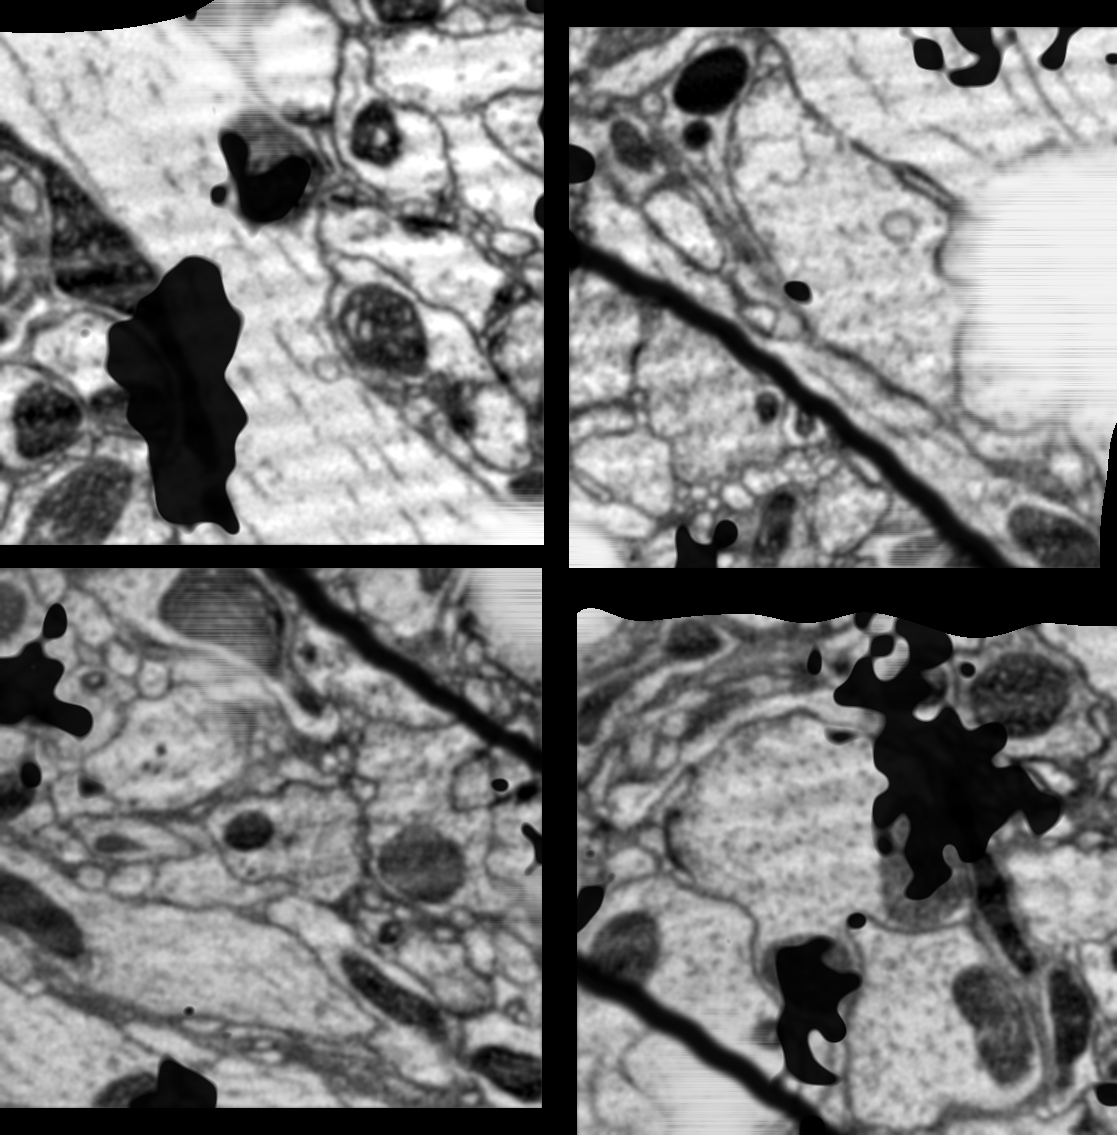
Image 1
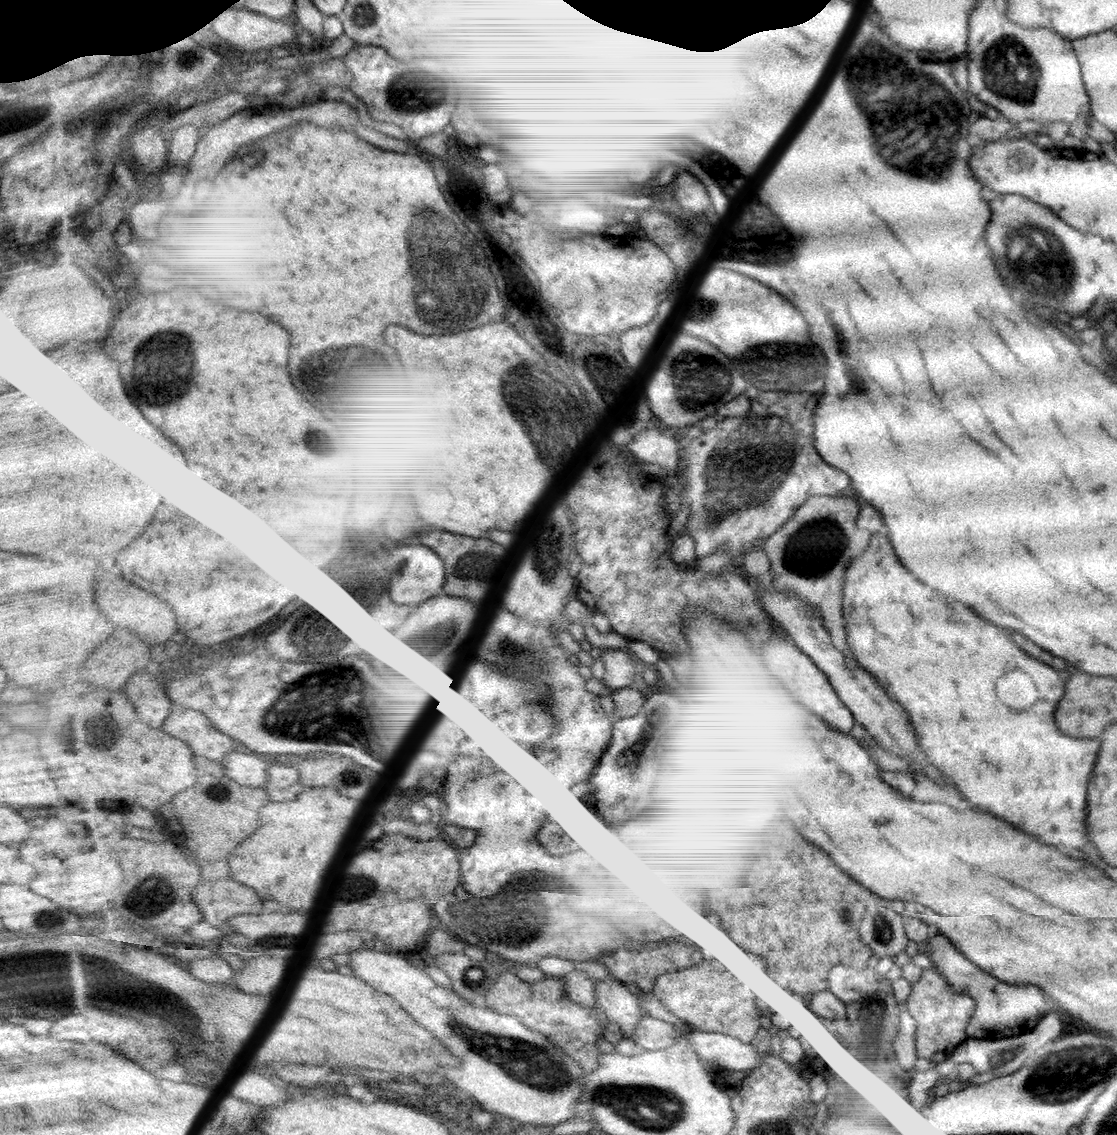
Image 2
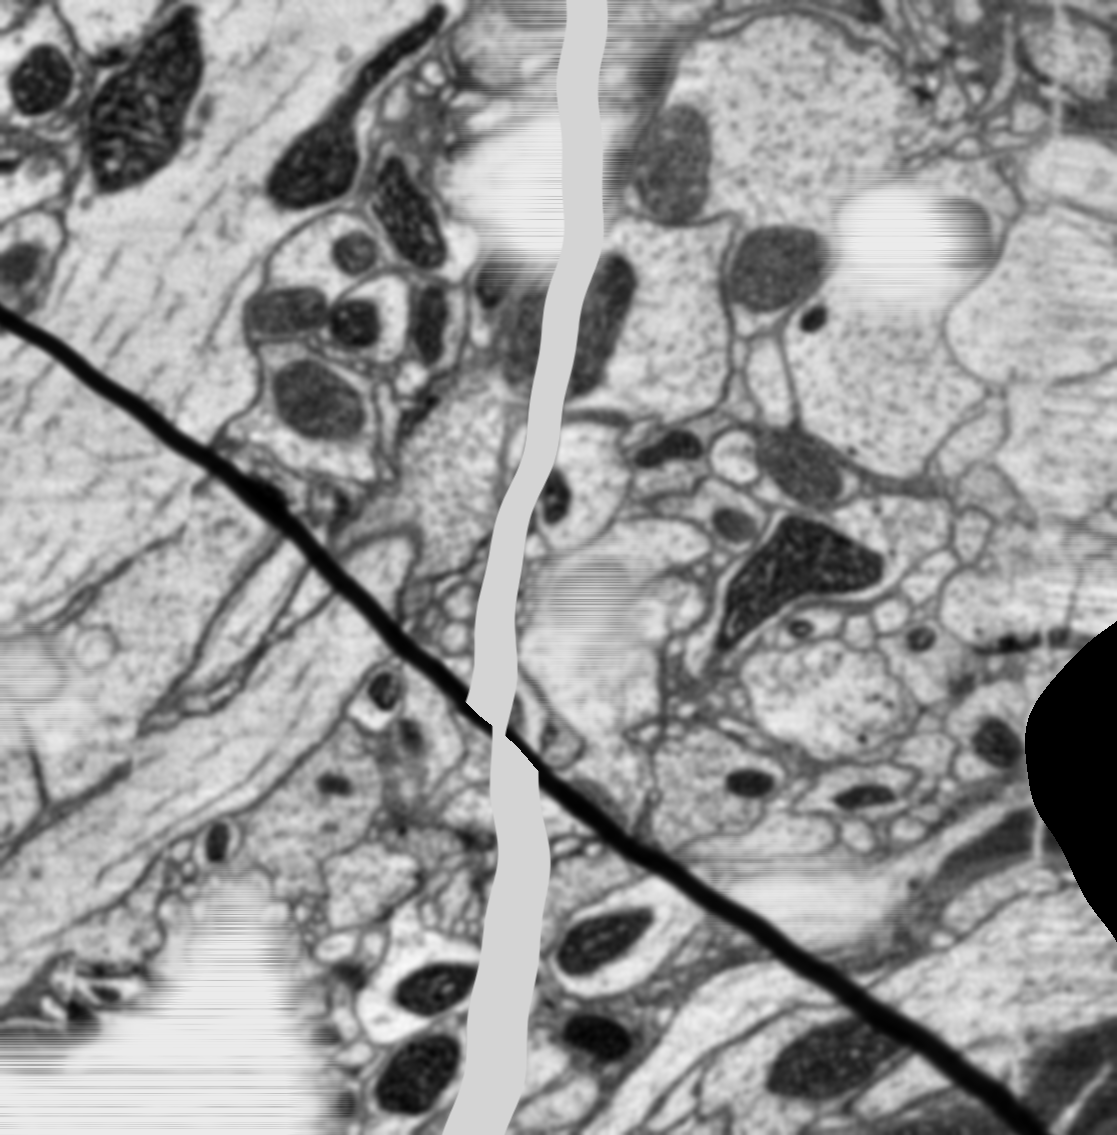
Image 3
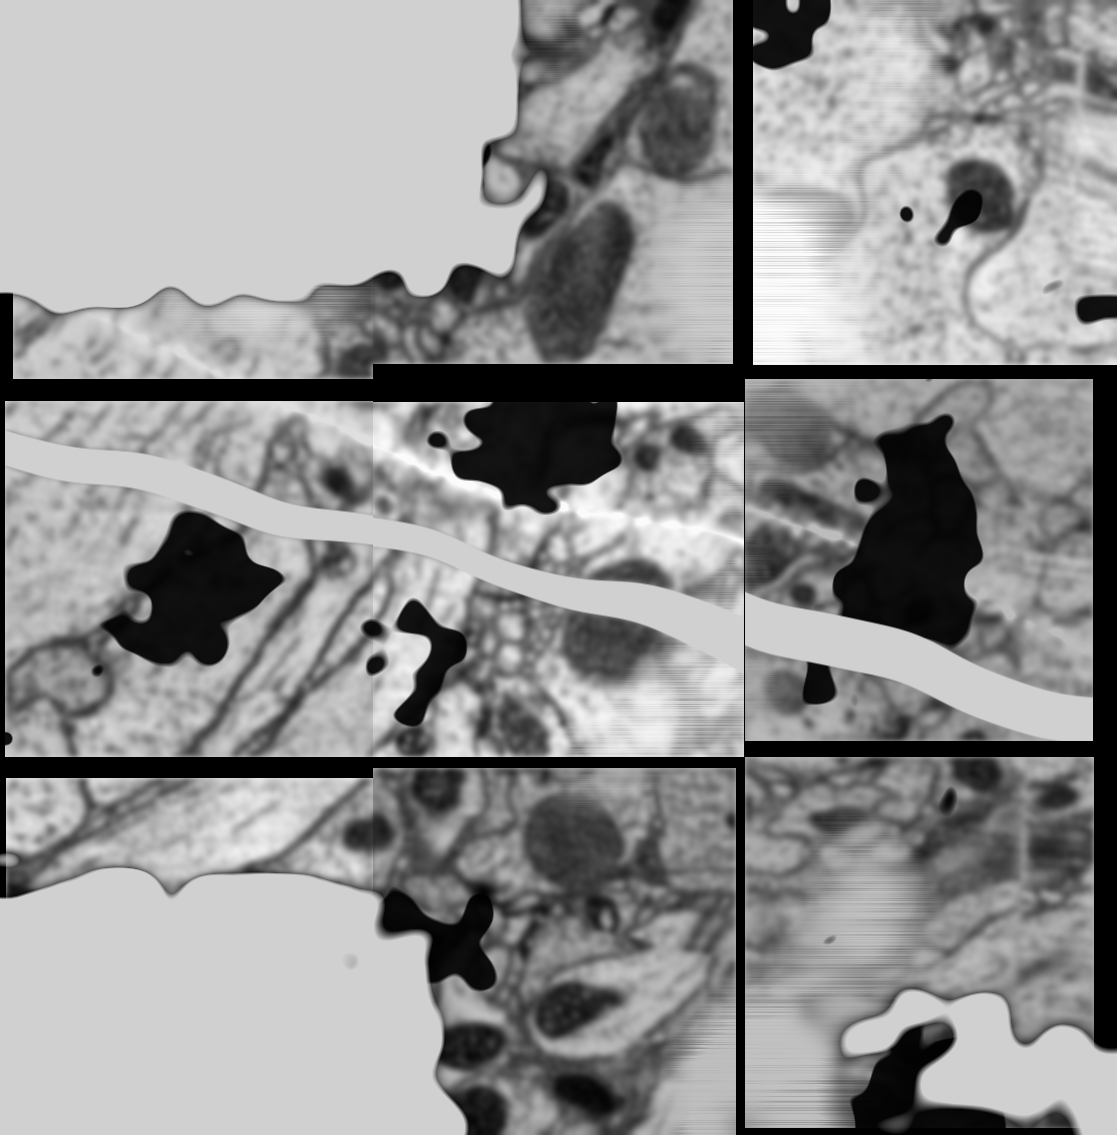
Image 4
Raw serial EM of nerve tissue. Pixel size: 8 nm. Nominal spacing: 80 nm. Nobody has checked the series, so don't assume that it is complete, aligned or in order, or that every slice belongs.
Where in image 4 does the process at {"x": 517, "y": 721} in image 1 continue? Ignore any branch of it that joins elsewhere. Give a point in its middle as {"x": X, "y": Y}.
{"x": 535, "y": 744}

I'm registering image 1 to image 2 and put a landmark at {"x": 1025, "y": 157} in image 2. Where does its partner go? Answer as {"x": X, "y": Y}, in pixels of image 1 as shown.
{"x": 381, "y": 223}

